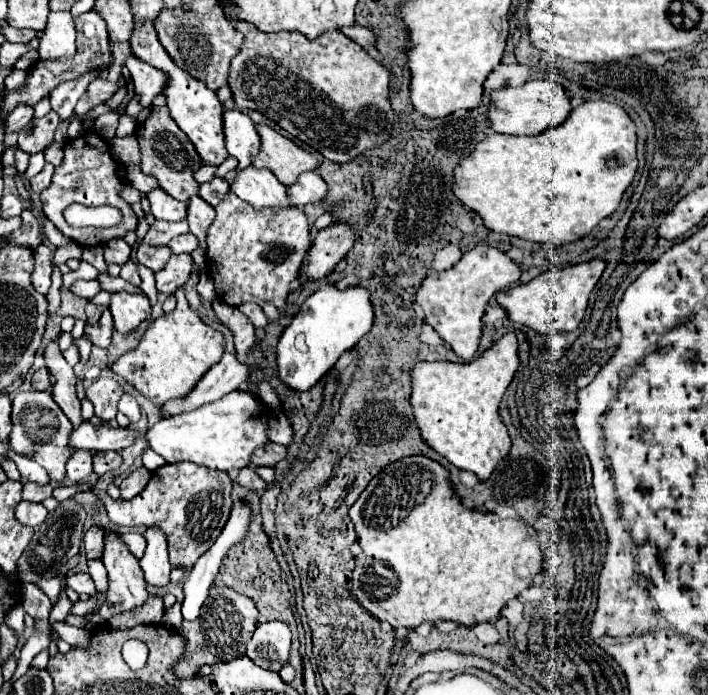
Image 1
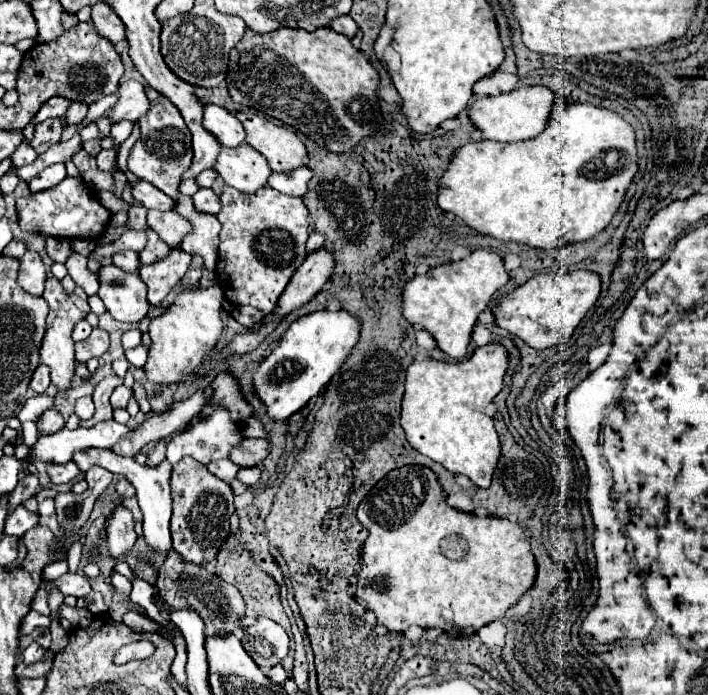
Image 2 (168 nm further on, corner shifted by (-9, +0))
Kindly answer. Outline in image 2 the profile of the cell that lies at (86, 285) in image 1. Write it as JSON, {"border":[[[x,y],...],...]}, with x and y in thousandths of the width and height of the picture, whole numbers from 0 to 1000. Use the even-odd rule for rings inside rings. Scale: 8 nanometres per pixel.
{"border":[[[69,399],[66,407],[64,407],[61,427],[69,436],[69,456],[66,456],[66,479],[61,485],[61,496],[58,496],[55,511],[58,511],[58,519],[72,531],[72,548],[81,557],[81,563],[95,565],[100,560],[100,551],[103,551],[103,542],[106,542],[106,514],[103,514],[100,476],[103,476],[103,468],[126,450],[123,422],[114,413],[109,413],[103,419],[103,424],[92,424],[83,401]]]}

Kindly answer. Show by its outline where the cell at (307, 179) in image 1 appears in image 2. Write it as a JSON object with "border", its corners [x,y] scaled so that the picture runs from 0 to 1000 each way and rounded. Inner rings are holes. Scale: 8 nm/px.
{"border":[[[422,240],[411,249],[383,249],[380,269],[391,272],[403,281],[428,283],[434,278],[434,266],[436,266],[439,255],[442,255],[442,249],[436,240]]]}

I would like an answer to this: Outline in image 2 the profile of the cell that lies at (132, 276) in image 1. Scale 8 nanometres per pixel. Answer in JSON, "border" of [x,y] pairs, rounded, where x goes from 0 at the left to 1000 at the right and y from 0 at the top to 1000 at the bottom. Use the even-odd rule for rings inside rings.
{"border":[[[171,361],[171,364],[162,364],[160,367],[160,378],[165,384],[171,384],[174,390],[182,390],[182,393],[196,393],[196,367],[191,361]]]}

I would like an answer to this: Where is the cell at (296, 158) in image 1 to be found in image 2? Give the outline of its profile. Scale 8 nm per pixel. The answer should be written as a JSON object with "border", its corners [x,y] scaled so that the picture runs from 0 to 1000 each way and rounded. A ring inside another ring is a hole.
{"border":[[[338,160],[335,168],[346,183],[349,206],[380,232],[380,240],[386,246],[411,249],[414,243],[434,235],[436,220],[408,183],[343,160]]]}

